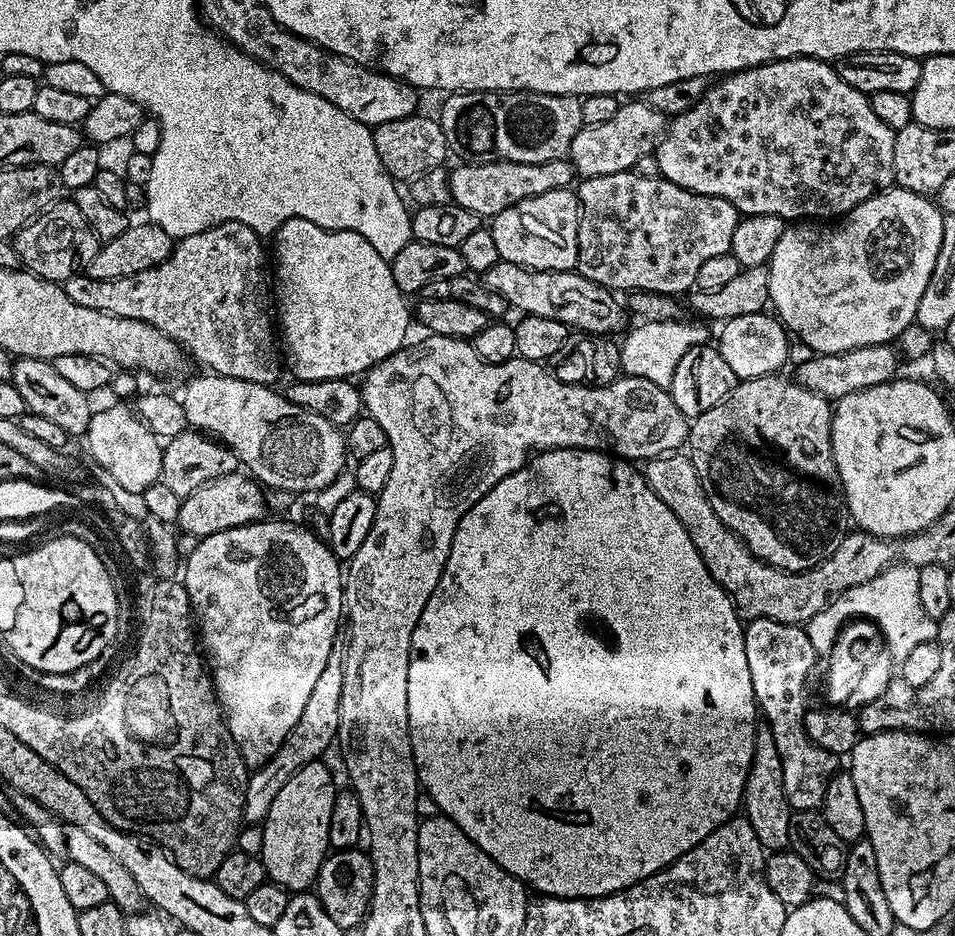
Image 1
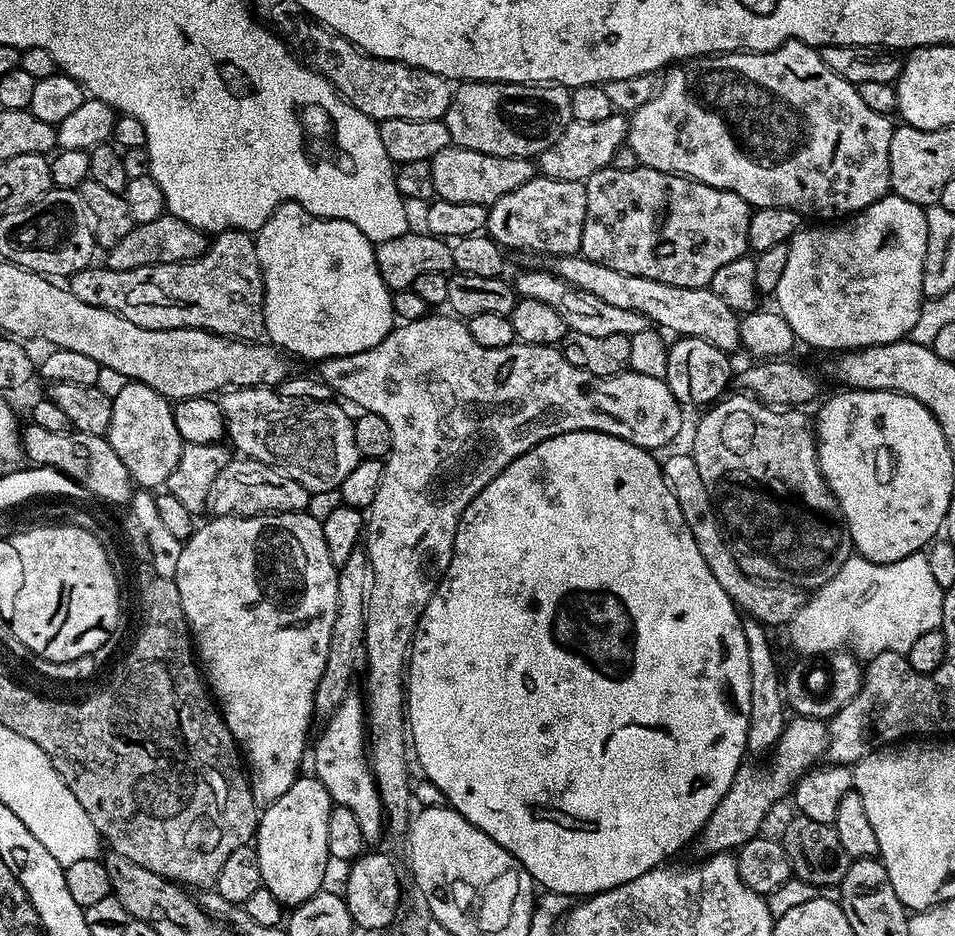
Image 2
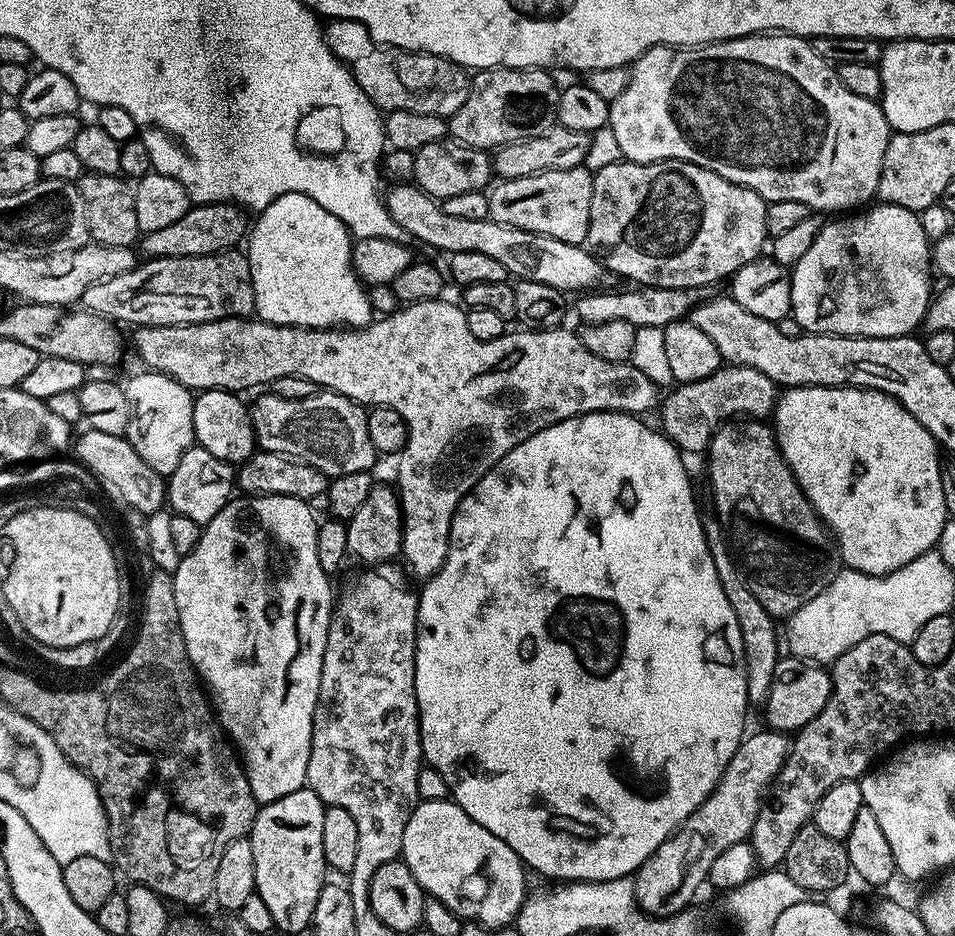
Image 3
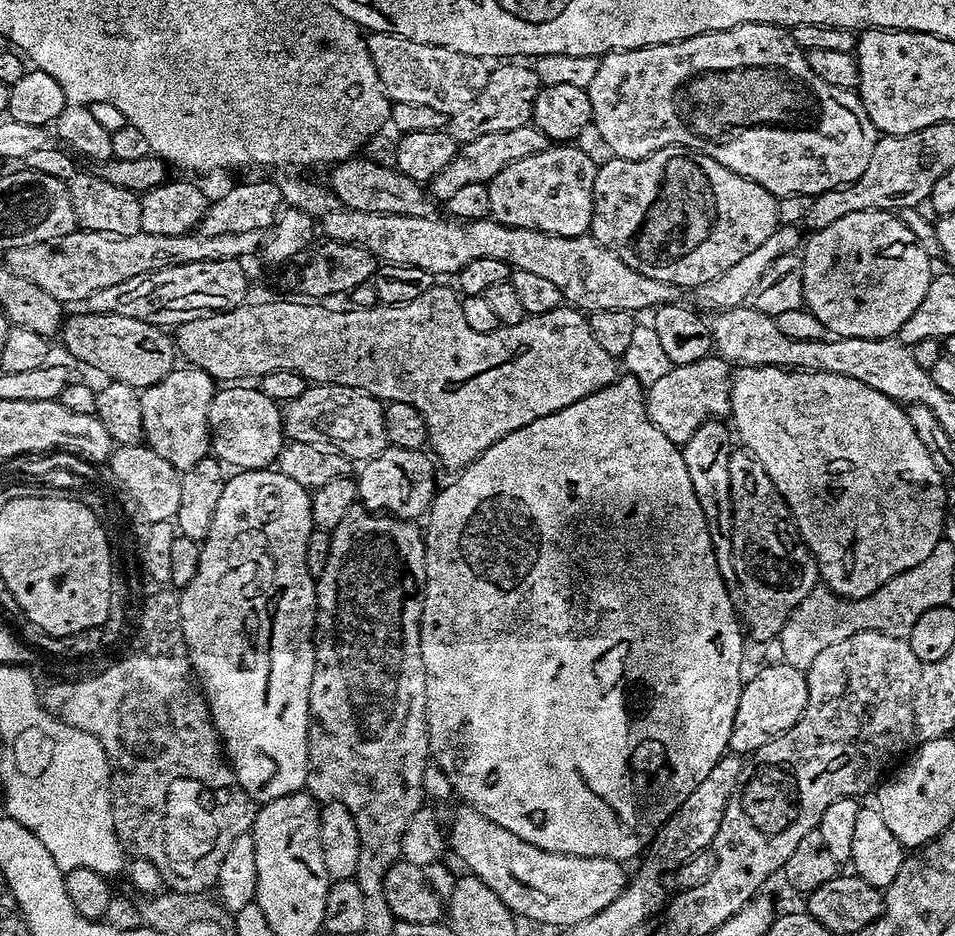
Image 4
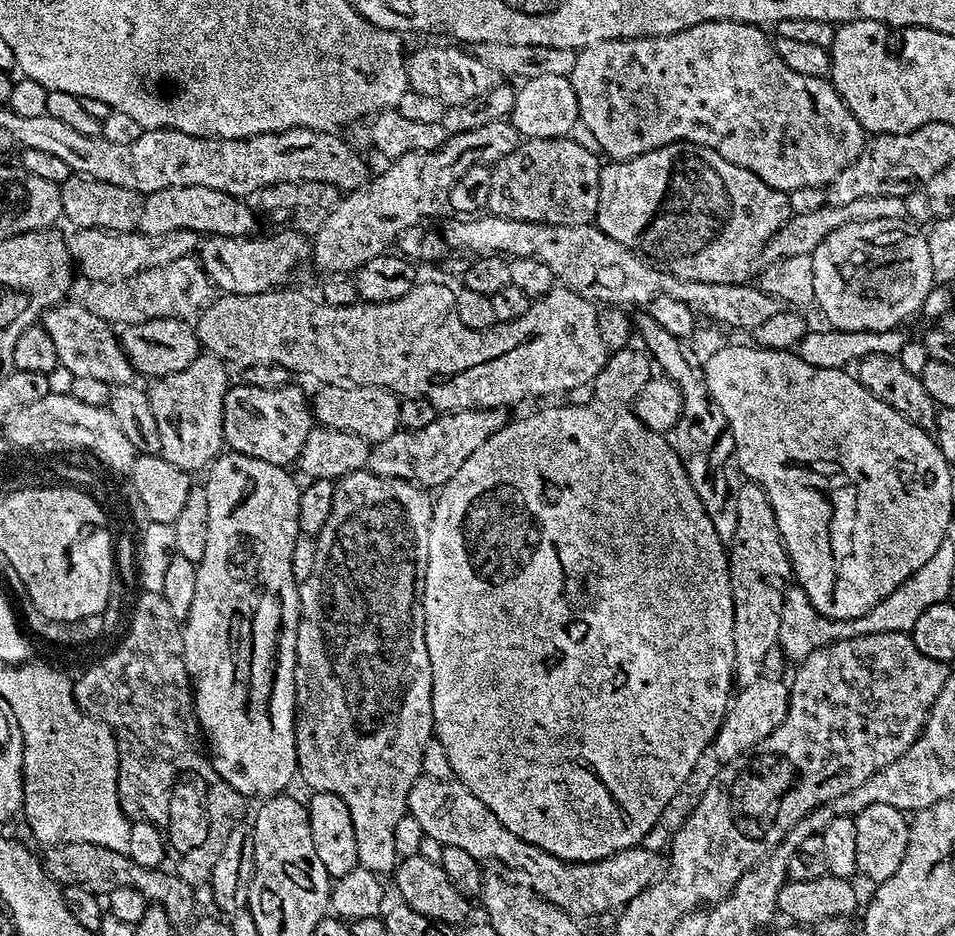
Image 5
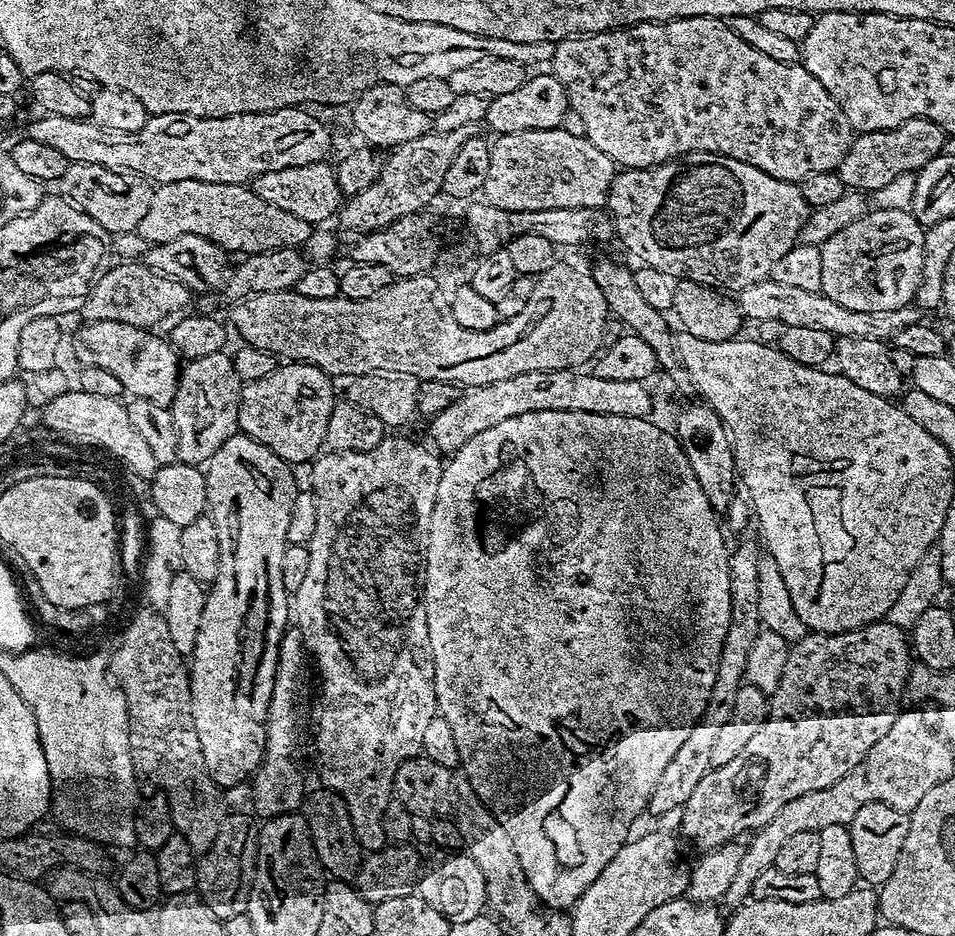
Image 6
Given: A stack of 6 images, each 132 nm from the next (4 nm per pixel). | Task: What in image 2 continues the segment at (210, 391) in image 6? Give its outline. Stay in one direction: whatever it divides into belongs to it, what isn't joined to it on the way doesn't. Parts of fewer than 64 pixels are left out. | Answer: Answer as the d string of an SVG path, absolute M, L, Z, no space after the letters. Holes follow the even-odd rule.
M124 382L121 385L121 388L112 396L108 441L110 446L114 446L114 454L118 454L118 458L122 458L122 466L126 466L126 470L132 475L133 485L144 490L159 489L161 486L167 485L170 470L174 470L174 466L178 466L178 458L185 445L184 439L178 434L178 426L174 424L173 405L162 394L158 394L158 390L145 384Z

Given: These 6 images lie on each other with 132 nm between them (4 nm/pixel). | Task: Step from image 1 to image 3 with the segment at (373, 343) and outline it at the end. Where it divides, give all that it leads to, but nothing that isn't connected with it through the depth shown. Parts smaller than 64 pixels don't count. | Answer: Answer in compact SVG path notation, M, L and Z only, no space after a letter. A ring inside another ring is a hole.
M295 192L274 198L255 220L256 225L253 228L251 225L246 240L246 255L254 286L254 312L259 319L268 324L295 328L364 328L372 323L374 313L368 288L353 268L354 237L339 218L330 214L330 210L322 210L314 198Z

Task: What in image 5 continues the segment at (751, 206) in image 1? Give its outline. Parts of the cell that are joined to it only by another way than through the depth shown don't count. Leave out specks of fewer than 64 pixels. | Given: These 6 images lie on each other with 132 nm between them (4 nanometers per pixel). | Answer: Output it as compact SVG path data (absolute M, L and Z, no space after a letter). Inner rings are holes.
M731 18L699 20L698 23L683 28L681 32L623 36L575 49L570 79L578 94L581 117L586 122L590 122L594 134L598 134L600 148L607 152L613 161L631 162L657 156L662 150L679 144L705 144L718 150L726 158L737 160L739 164L745 164L758 170L758 174L770 178L770 182L783 188L795 190L802 186L810 186L810 182L835 181L836 176L842 174L842 170L846 170L846 166L850 166L850 162L854 162L854 158L858 158L866 139L864 125L860 123L854 110L850 110L850 106L846 106L842 94L838 94L838 90L832 85L832 81L827 75L800 72L793 64L786 62L786 58L782 58L779 52L773 48L771 39L767 35L763 36L756 28L759 27Z

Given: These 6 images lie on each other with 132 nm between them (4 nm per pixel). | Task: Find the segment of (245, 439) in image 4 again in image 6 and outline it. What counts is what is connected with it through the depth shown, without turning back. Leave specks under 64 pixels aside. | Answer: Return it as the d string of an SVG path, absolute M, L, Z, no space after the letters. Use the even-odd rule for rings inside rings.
M284 358L279 362L281 364L269 363L268 369L259 378L254 378L254 382L242 389L239 427L248 436L258 438L258 442L274 450L274 454L278 454L289 466L307 466L329 441L338 393L332 385L333 377L322 366L309 360Z

